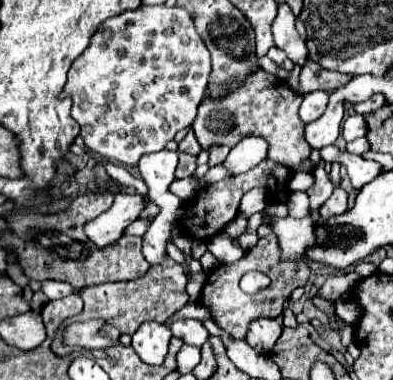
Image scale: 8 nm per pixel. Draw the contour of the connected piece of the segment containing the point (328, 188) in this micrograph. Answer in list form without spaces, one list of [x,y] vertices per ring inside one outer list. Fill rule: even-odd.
[[[320,159],[320,163],[316,165],[314,177],[316,177],[316,183],[312,185],[312,189],[306,191],[310,195],[310,211],[318,209],[334,191],[334,185],[328,181],[328,173],[324,171],[324,159]]]

